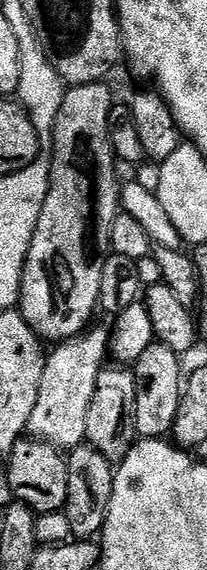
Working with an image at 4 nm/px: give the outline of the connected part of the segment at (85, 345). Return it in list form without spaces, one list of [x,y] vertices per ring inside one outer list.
[[[93,325],[91,328],[85,329],[79,334],[75,334],[72,338],[65,338],[63,342],[59,343],[55,347],[56,350],[47,355],[44,360],[44,367],[42,368],[42,385],[38,388],[38,404],[34,404],[34,412],[30,412],[30,420],[28,421],[27,433],[33,438],[39,438],[42,442],[48,442],[51,446],[57,448],[71,448],[73,446],[79,446],[86,439],[86,415],[90,412],[90,400],[94,400],[94,388],[98,384],[98,376],[101,370],[105,369],[106,361],[104,362],[104,357],[107,359],[110,354],[110,334],[107,329],[104,330],[100,326]]]

